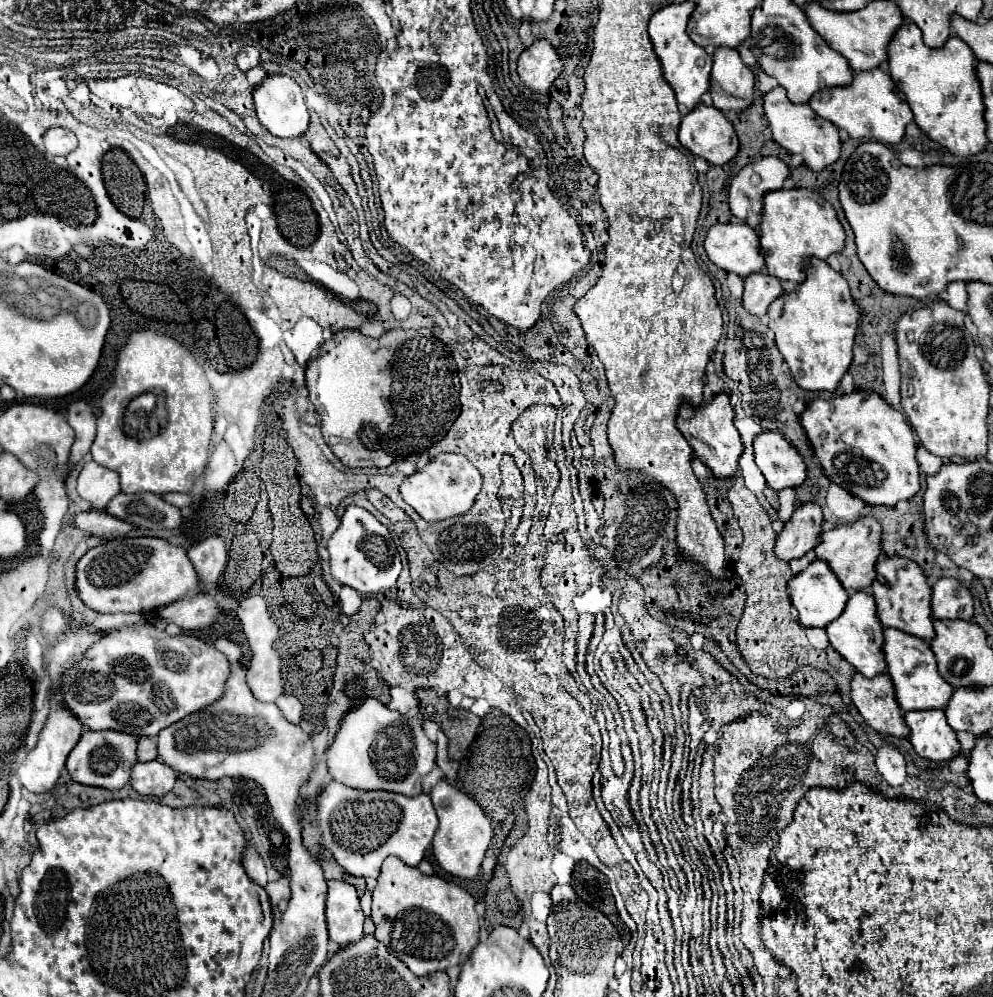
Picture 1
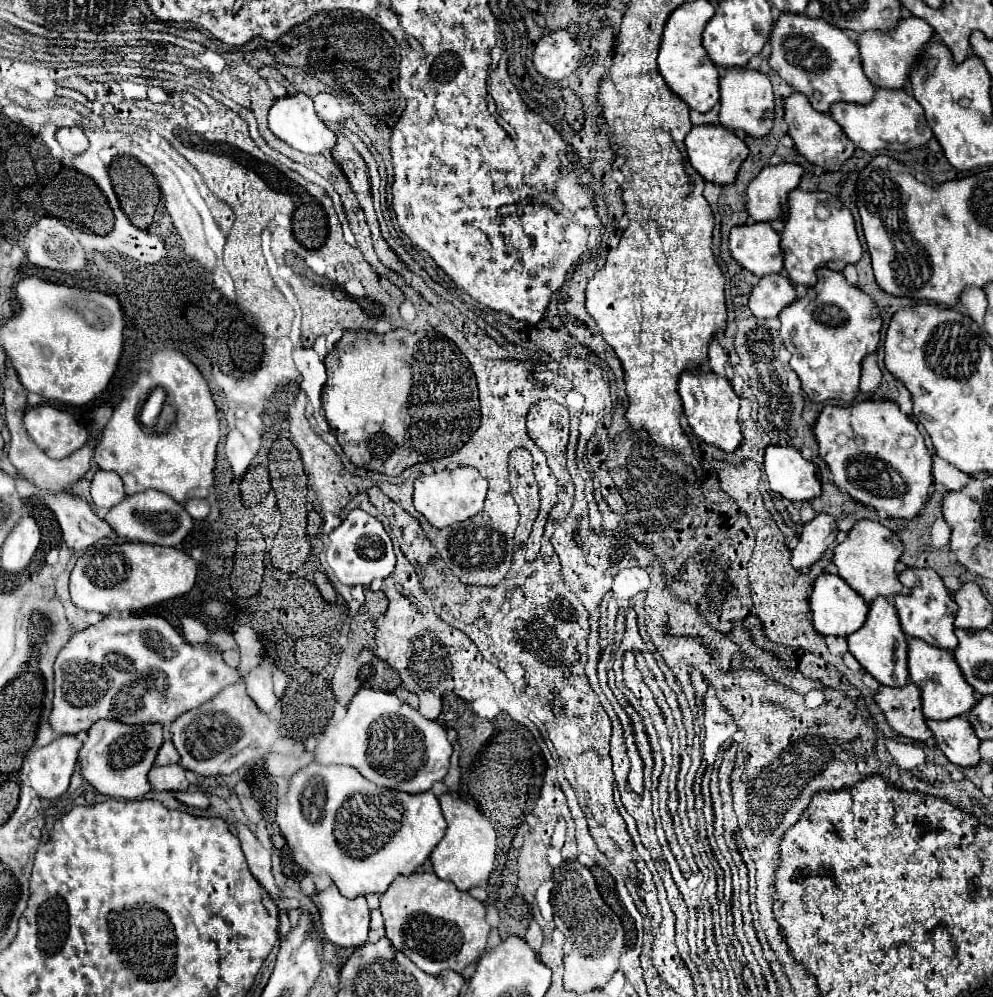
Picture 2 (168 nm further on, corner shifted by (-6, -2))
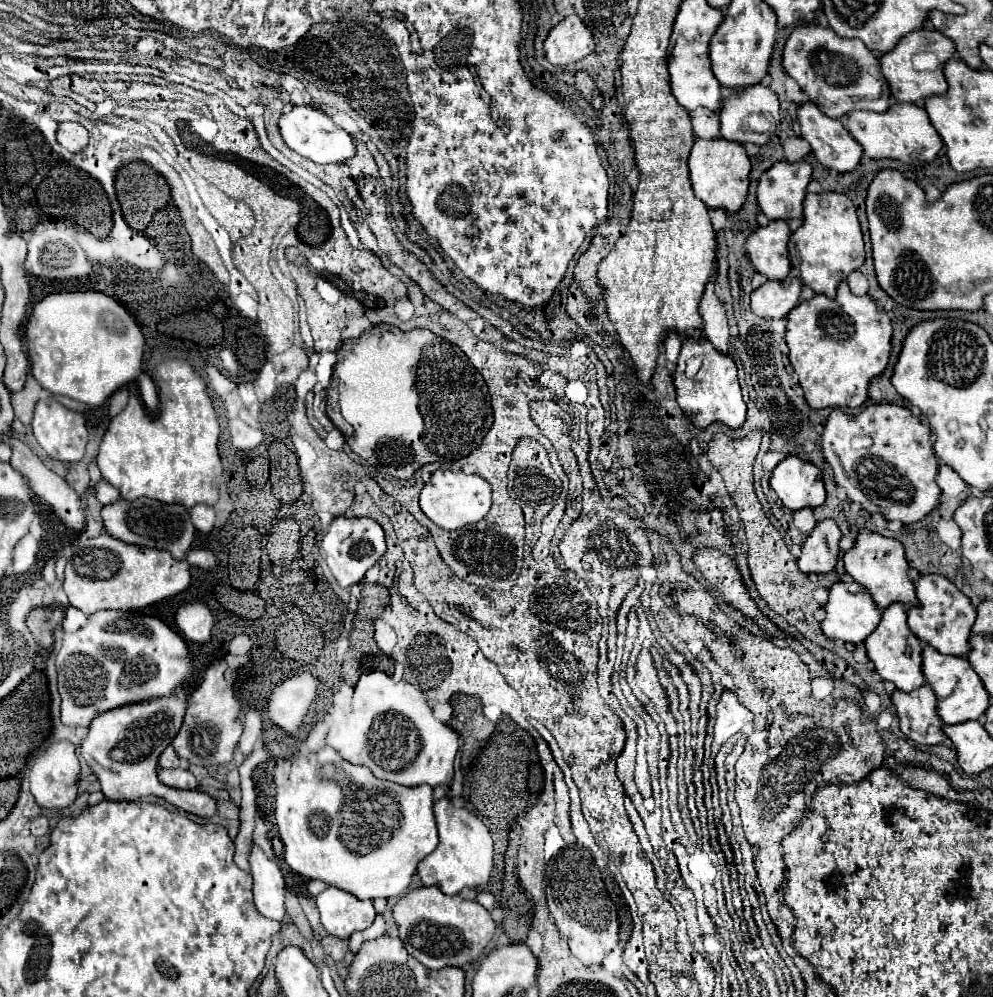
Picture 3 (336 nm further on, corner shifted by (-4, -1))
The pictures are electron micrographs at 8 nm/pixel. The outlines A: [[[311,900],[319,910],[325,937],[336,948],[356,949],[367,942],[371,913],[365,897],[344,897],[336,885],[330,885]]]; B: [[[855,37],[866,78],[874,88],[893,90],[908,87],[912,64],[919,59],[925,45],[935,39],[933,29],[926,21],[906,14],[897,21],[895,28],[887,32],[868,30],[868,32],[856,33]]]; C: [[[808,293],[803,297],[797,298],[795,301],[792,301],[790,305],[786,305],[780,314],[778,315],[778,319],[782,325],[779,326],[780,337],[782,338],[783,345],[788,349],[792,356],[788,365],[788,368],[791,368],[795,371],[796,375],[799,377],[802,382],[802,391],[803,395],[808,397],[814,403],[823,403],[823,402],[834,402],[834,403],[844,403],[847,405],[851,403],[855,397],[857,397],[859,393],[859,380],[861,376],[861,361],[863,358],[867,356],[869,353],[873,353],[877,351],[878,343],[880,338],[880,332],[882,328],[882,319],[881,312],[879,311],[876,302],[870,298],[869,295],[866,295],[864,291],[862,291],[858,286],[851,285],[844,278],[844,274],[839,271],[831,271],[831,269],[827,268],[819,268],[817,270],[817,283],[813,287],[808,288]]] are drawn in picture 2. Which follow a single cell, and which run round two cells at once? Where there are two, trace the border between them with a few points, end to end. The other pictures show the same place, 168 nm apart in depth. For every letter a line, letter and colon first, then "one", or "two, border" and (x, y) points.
A: one
B: one
C: one

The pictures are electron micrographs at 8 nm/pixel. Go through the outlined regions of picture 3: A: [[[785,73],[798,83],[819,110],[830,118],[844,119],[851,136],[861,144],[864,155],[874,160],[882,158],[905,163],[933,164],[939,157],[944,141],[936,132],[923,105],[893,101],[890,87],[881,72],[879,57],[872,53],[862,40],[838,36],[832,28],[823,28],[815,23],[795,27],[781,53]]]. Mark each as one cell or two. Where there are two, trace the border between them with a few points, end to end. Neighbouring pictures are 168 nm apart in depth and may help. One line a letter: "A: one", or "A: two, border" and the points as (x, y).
A: two, border (893, 101), (885, 111), (853, 109), (844, 118)

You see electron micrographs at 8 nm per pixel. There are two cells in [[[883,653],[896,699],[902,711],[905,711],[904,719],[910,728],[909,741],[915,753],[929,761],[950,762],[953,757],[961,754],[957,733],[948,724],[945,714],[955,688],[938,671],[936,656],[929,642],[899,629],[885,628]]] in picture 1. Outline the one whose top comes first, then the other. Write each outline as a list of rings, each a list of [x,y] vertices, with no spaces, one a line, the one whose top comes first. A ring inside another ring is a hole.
[[[885,628],[883,653],[887,675],[892,678],[896,699],[902,711],[946,710],[955,688],[938,671],[936,656],[929,642],[899,629]]]
[[[945,710],[905,712],[904,719],[910,728],[909,741],[919,756],[934,762],[950,762],[961,754],[961,746],[956,738],[957,733],[950,727]]]

